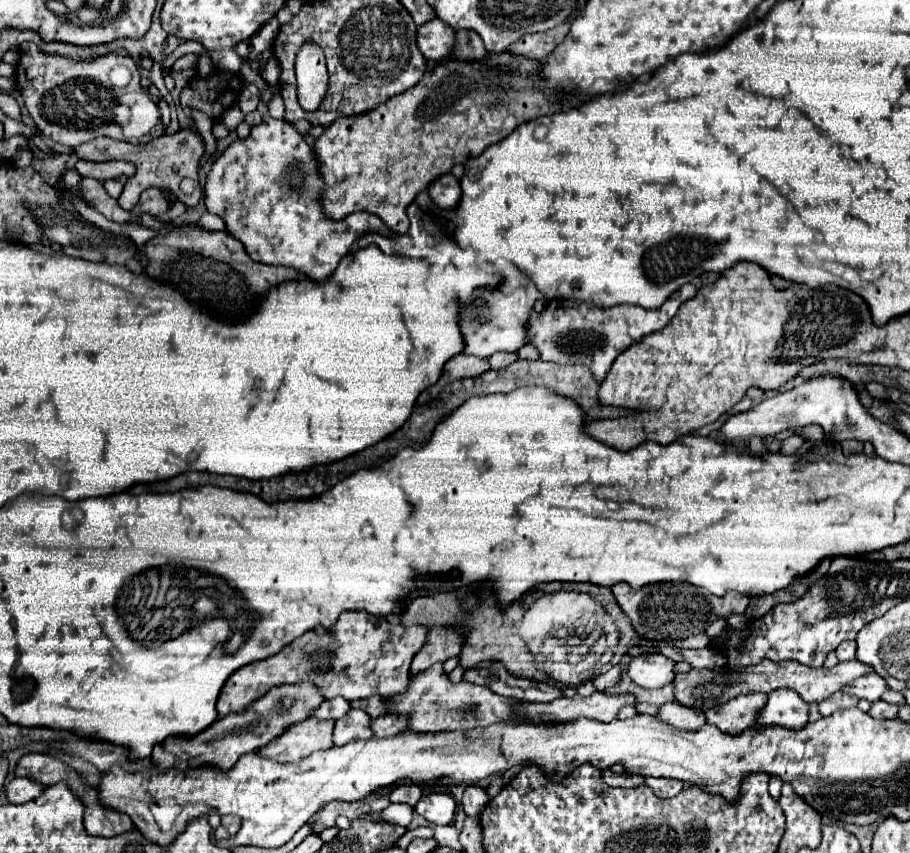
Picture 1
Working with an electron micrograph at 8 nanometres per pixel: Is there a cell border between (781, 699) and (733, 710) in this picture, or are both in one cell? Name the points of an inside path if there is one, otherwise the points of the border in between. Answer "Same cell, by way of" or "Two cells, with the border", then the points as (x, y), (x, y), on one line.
Two cells, with the border (757, 726), (757, 714), (761, 711), (761, 708), (765, 706), (766, 701), (768, 700), (768, 695)

